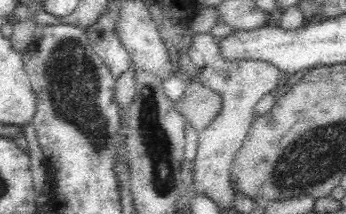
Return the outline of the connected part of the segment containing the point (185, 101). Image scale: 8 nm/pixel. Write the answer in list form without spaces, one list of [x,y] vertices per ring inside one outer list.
[[[198,80],[186,81],[185,92],[178,101],[173,101],[175,109],[194,127],[195,131],[206,129],[217,119],[223,102],[220,94],[204,86]]]

